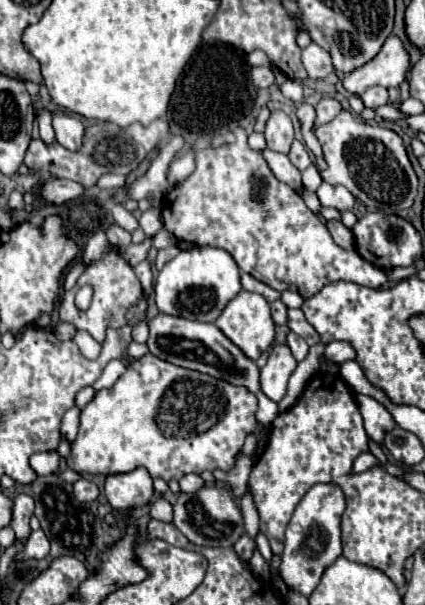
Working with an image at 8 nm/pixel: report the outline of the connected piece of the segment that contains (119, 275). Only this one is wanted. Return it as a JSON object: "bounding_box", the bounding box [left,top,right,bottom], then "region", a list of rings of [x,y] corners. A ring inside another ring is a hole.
{"bounding_box":[59,249,141,343],"region":[[[107,249],[99,261],[87,265],[83,275],[77,279],[77,285],[71,291],[65,291],[61,295],[59,317],[61,317],[61,321],[73,323],[77,329],[89,331],[97,343],[103,343],[105,341],[105,329],[107,327],[113,327],[113,329],[125,327],[127,325],[127,313],[139,299],[141,299],[141,283],[135,277],[131,265],[119,255],[117,249]],[[83,285],[93,287],[93,303],[85,313],[81,313],[73,303],[77,289],[81,289]]]}

